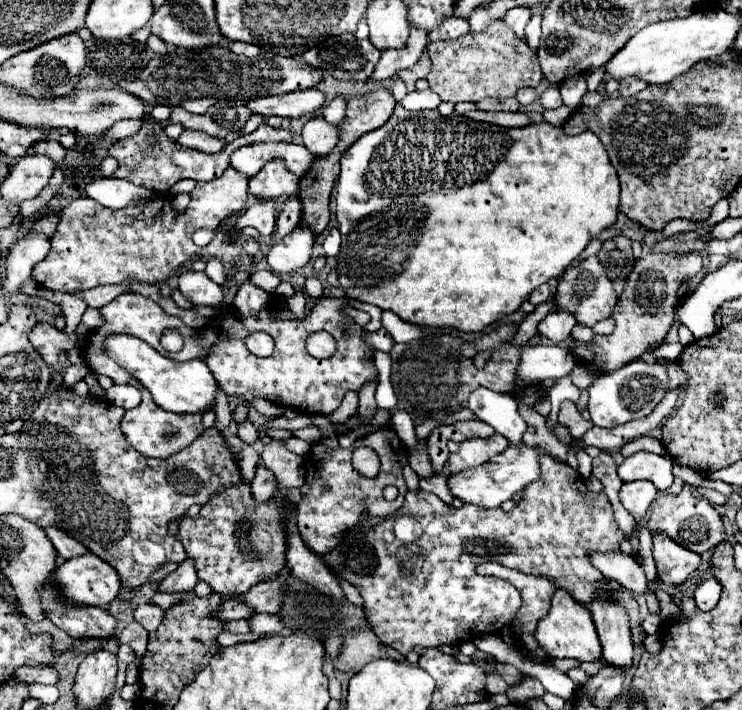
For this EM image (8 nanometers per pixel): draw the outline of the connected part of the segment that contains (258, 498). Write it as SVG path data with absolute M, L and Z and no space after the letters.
M259 466L257 474L255 474L253 482L251 482L253 500L255 502L267 502L273 496L273 490L275 490L275 478L273 478L273 474L265 466Z

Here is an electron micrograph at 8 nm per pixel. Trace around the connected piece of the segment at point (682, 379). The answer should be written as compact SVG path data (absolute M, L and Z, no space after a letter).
M673 360L673 362L669 364L669 368L667 368L667 374L669 374L669 386L667 386L667 390L665 390L665 392L671 392L671 390L675 390L677 386L685 386L685 382L687 382L687 376L685 376L685 374L683 374L683 370L679 368L677 360Z

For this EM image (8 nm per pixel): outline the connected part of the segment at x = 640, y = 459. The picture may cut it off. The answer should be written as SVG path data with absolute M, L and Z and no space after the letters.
M637 452L623 460L619 466L619 478L623 482L651 480L657 490L665 492L673 484L673 460L667 456L657 456L649 452Z

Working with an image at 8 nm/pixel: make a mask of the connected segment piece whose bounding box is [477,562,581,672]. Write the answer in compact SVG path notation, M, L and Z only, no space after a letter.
M495 562L479 564L479 566L477 566L477 574L497 576L497 578L509 580L509 582L519 590L519 594L521 594L521 598L523 598L523 604L521 604L521 608L519 608L519 612L517 612L517 616L515 616L513 630L515 630L515 636L517 636L515 644L517 644L517 648L519 648L525 656L529 656L529 658L531 658L533 662L537 662L537 664L549 664L549 666L553 666L553 668L557 668L557 670L561 670L561 672L567 672L567 670L577 668L577 666L581 664L581 662L569 660L569 658L549 658L549 656L545 654L545 650L541 650L541 648L537 646L537 642L535 642L537 622L539 622L541 618L545 618L545 614L549 612L551 596L553 596L555 590L557 590L557 586L553 586L553 582L549 582L549 578L541 578L541 576L533 576L533 574L529 576L529 574L519 572L519 570L511 570L511 568L505 568L505 566L501 566L501 564L495 564Z

